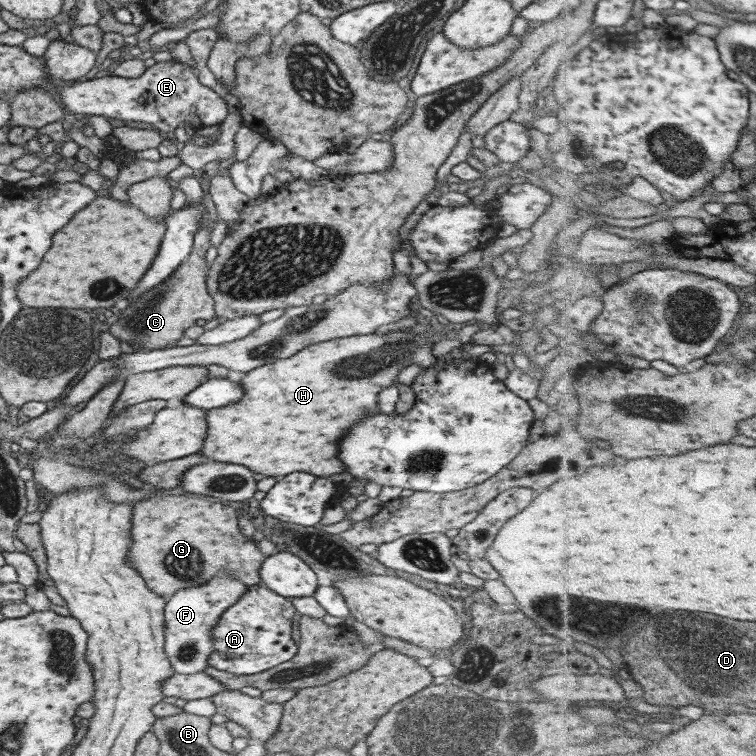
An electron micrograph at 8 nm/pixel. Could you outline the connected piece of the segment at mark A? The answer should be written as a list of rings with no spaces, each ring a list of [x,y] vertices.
[[[254,585],[230,606],[220,617],[213,632],[213,651],[208,664],[218,671],[232,675],[258,674],[283,662],[297,653],[297,644],[292,639],[292,622],[296,613],[291,600],[270,589]]]

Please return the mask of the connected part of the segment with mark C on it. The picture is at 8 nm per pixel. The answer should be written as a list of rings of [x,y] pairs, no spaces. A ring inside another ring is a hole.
[[[202,225],[194,235],[193,247],[188,258],[164,282],[154,285],[136,302],[126,308],[116,308],[116,316],[110,321],[109,332],[123,345],[135,346],[140,350],[174,347],[184,338],[184,331],[196,320],[217,318],[214,299],[207,291],[206,252],[210,248],[212,225]]]

